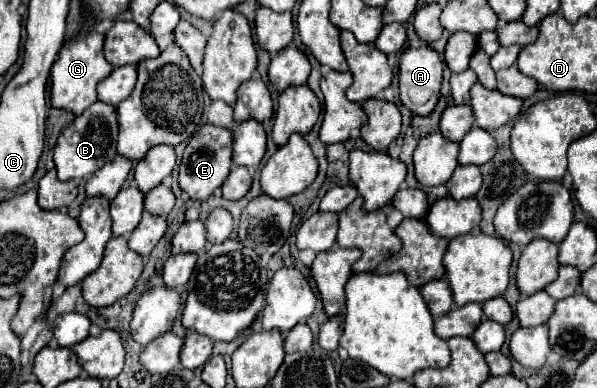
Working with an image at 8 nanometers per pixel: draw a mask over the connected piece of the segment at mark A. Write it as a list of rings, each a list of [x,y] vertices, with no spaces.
[[[429,48],[405,50],[399,60],[399,98],[413,114],[429,116],[439,102],[443,60]]]

